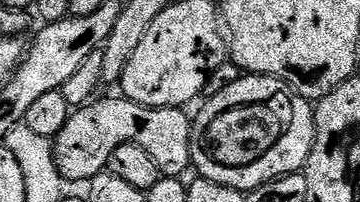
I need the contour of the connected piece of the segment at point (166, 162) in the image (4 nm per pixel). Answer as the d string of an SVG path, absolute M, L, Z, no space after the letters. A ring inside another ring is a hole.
M127 98L93 99L68 117L66 126L52 140L52 157L61 177L90 182L110 162L110 154L123 144L137 144L158 162L164 176L183 177L192 162L192 120L184 108L151 108Z

